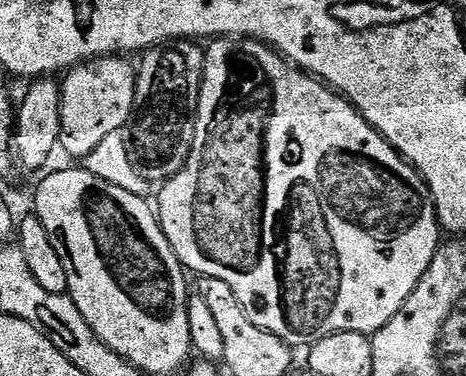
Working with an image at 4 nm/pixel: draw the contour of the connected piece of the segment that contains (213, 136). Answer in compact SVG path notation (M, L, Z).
M219 36L208 41L205 48L205 69L203 70L203 82L201 83L201 93L199 94L199 106L195 117L193 149L183 166L183 170L179 170L179 174L175 174L171 179L164 181L160 188L161 197L155 200L155 208L159 213L163 234L167 238L169 245L173 247L173 252L179 258L182 268L190 273L197 272L198 277L210 276L227 282L227 286L231 286L239 306L243 306L247 318L251 318L251 322L255 322L255 326L275 334L283 342L287 342L289 347L294 350L308 349L310 346L318 344L323 338L331 338L331 334L343 334L344 332L372 334L378 332L383 326L387 326L387 322L391 322L391 318L395 318L395 314L399 314L403 302L407 302L407 298L413 293L415 286L431 266L433 256L437 253L437 249L443 240L443 229L441 221L437 218L437 207L433 201L433 195L427 182L418 172L417 167L403 159L400 153L389 144L387 138L363 116L348 98L342 96L339 92L333 91L325 81L319 80L316 76L311 76L308 72L290 64L280 52L270 48L264 40L255 40L247 36Z

